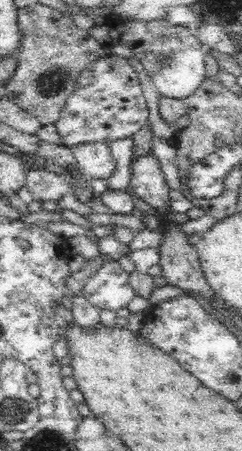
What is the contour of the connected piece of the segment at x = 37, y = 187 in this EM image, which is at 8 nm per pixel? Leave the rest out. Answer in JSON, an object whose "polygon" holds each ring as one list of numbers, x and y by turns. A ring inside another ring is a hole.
{"polygon":[[46,169,28,171,26,185,34,200,56,201,63,195,72,193,67,176,56,175]]}

